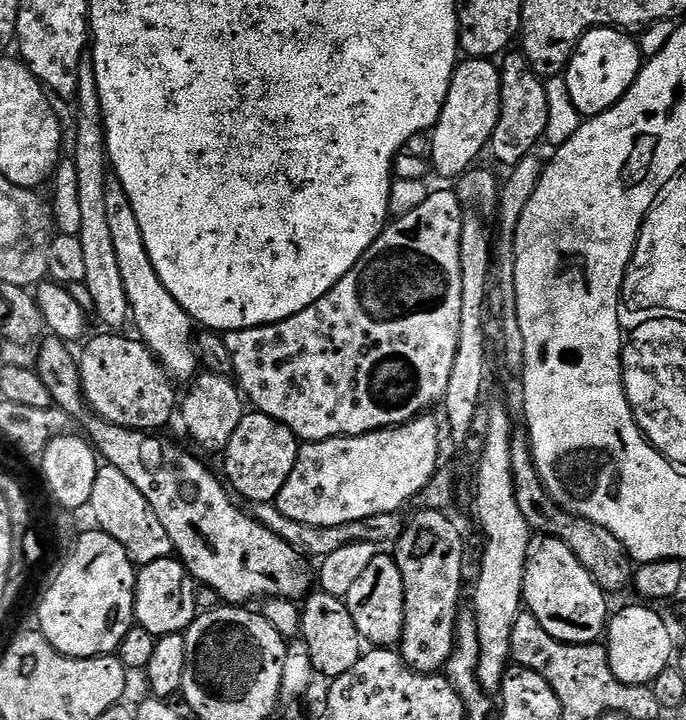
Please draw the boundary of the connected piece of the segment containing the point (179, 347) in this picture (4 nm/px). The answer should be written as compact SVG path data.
M108 178L105 182L105 194L107 225L110 226L119 273L122 274L122 284L129 302L131 323L136 323L136 328L140 331L139 339L153 353L173 381L191 381L198 372L198 348L194 343L194 332L192 336L194 321L186 310L182 310L182 306L158 278L150 262L146 242L142 238L142 226L138 226L134 206L130 206L130 198L122 182Z

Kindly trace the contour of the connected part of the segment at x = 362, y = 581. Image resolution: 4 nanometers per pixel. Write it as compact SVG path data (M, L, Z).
M376 555L374 562L370 562L370 566L366 566L365 572L354 582L350 594L346 597L346 603L350 618L354 618L354 626L358 626L361 641L368 643L369 640L369 645L377 648L399 645L404 625L404 591L402 574L391 555Z

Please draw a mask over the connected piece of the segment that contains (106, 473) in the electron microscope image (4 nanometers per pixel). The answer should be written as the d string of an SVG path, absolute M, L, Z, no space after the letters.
M107 466L97 467L94 478L94 494L90 505L90 513L97 520L99 531L110 534L126 550L133 565L143 566L150 562L169 559L174 549L170 534L166 534L166 526L158 522L158 514L154 514L154 506L142 498L138 486L122 474L122 470Z

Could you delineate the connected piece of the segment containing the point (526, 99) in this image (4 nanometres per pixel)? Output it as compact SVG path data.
M509 51L503 57L504 64L499 65L502 102L498 114L498 126L494 126L490 145L490 156L492 152L493 158L505 166L522 162L522 158L533 155L537 151L536 143L540 144L544 140L547 120L545 81L530 66L523 51L511 52Z

